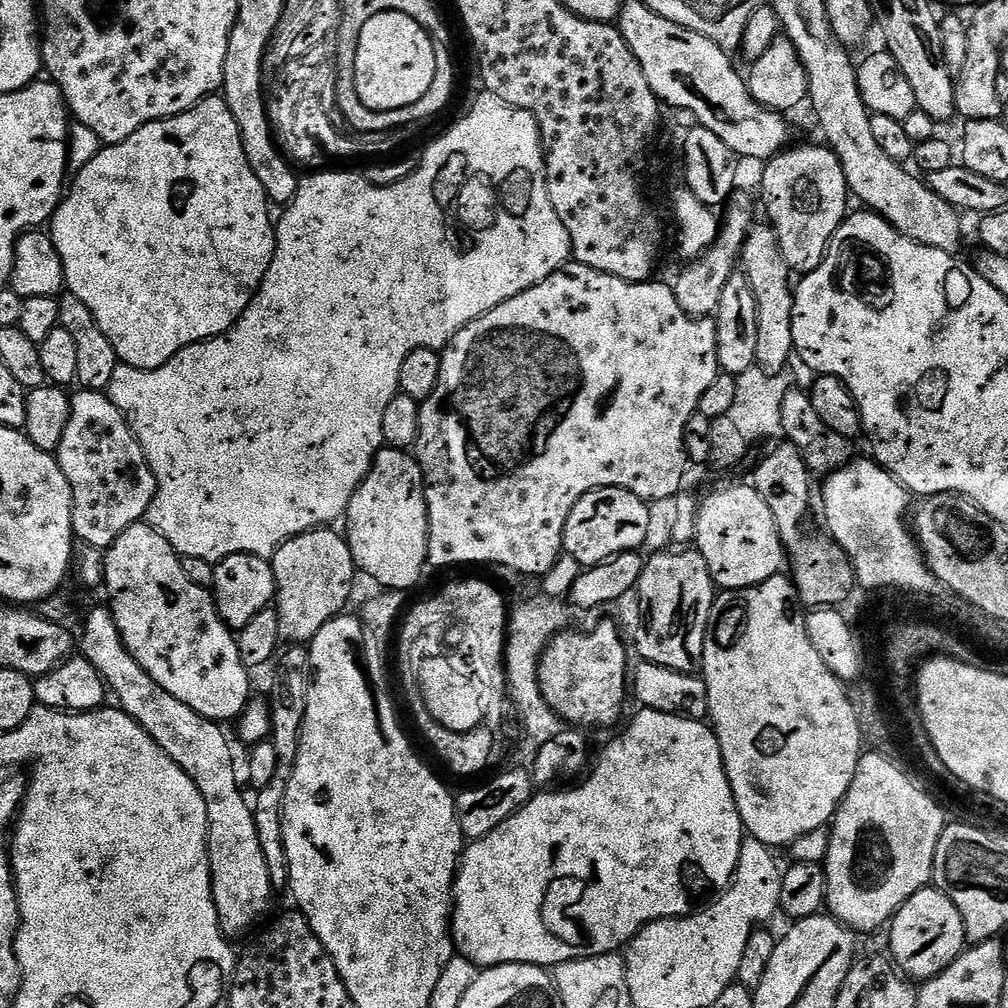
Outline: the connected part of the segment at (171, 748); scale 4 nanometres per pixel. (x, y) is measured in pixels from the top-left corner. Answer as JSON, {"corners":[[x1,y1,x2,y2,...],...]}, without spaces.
{"corners":[[107,607,96,608,88,616,88,629,84,632,84,637,79,637,79,651,87,660,100,672,105,685,109,689,116,691,115,703,123,708,178,766,198,786,198,794,206,802,206,814,208,815,208,857,210,858,210,874,212,875,212,897,214,906,218,910,218,922,225,936,235,938,243,932,251,933,253,929,261,923,260,915,268,908,268,903,272,900,274,889,270,882,270,870,266,870,266,854,262,854,262,842,258,842,258,826,254,826,254,814,252,804,244,801,244,796,240,793,240,784,236,781,236,760,232,757,232,744,228,741,228,736,223,732,221,725,210,718,202,718,186,702,178,702,174,694,166,694,138,662,126,650,122,638,118,634,118,626,114,622,111,611]]}

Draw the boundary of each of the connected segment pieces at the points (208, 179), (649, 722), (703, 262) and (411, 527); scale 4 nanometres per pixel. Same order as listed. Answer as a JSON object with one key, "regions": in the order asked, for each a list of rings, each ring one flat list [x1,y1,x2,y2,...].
{"regions":[[[219,95,205,96,190,110,186,110,182,114,172,116,169,120,150,122,146,126,134,130,134,134,130,134,130,138,126,138,117,144,101,147,97,156,91,158,90,162,87,162,83,169,77,171,74,178,76,178,76,185,73,188,71,185,70,191,61,199,59,206,56,207,56,213,52,215,50,235,54,246,58,250,58,258,62,258,62,270,64,271,64,282,67,291,72,292,74,298,79,298,86,305,86,310,90,310,90,314,94,314,94,322,98,322,98,330,102,330,102,334,106,334,106,338,110,338,110,346,114,346,114,354,119,363,129,364,138,370,154,370,158,366,170,362,170,358,174,358,174,354,178,354,186,346,209,340,215,336,221,336,226,330,230,330,230,326,234,326,234,322,238,322,238,318,246,310,246,306,250,306,250,302,254,298,254,294,259,290,262,278,270,266,272,255,276,249,276,230,274,227,274,216,268,213,270,201,266,190,262,190,262,182,258,182,254,170,250,170,250,162,246,162,246,150,242,146,242,134,238,130,238,122,234,122,234,114,230,114,230,106,226,106,226,102]],[[644,708,629,722,628,729,617,740,605,746,592,777,585,784,569,792,552,791,556,790,541,791,544,792,541,796,540,793,533,795,513,816,506,818,502,826,490,830,484,840,471,841,460,857,454,885,452,943,459,955,481,969,499,964,555,966,571,960,619,953,644,929,645,924,652,924,656,920,673,920,675,916,691,916,701,905,723,892,736,875,740,848,746,839,744,823,740,821,738,806,726,778,718,738,704,720,692,720,688,716,675,716]],[[736,194,731,197,726,208,728,213,722,216,722,223,715,242,704,252,703,256,689,261,684,266,686,268,679,274,676,284,673,283,675,298,688,316,705,319,715,315,718,301,722,298,722,289,736,270,741,248,754,223,752,200,748,196,740,195]],[[381,448,374,458,372,469,358,486,346,513,346,539,357,569,380,583,384,590,409,590,424,576,428,563,428,507,424,497,424,475,415,455,403,448]]]}

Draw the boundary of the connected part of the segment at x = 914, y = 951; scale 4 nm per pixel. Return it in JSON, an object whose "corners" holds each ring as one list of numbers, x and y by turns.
{"corners":[[934,886,915,892,896,911,896,915,890,921,890,929,891,959,897,969,912,982,932,980,938,974,942,974,942,970,953,964,966,947,964,919,958,906,954,906,948,895]]}

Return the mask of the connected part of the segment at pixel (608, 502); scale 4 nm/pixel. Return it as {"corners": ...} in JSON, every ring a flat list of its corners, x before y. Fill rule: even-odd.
{"corners":[[596,488,580,498,570,510,564,527,564,552,582,566,606,564,623,552,643,549,652,528,652,512,647,503,621,488]]}

